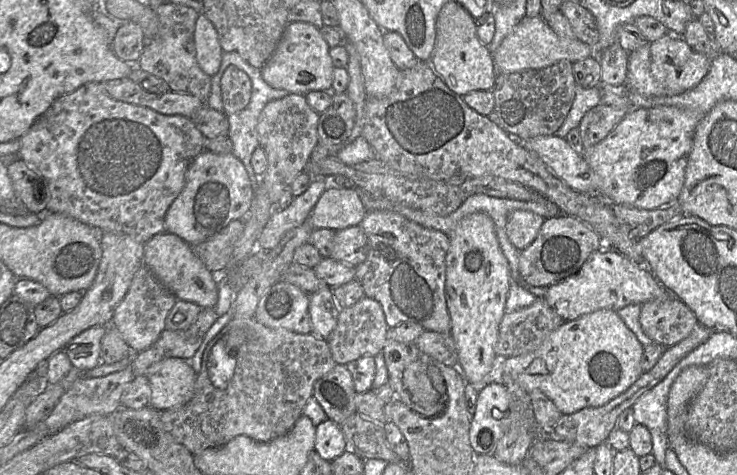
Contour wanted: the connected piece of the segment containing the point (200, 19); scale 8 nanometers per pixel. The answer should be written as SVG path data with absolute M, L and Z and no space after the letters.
M204 14L197 17L194 44L199 67L208 76L214 76L221 64L222 48L215 27Z

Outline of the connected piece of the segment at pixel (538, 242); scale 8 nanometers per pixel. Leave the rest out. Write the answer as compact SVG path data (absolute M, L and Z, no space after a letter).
M560 214L545 219L535 240L519 253L520 275L531 286L549 287L578 272L602 243L597 233L574 216Z

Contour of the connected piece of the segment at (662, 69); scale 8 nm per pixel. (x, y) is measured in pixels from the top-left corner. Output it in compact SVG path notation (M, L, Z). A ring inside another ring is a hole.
M668 33L629 53L625 85L643 96L674 96L697 86L707 75L712 58L693 50L680 36Z

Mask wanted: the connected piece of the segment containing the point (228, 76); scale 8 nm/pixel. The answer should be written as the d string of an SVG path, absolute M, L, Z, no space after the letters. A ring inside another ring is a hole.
M234 65L221 78L223 112L228 116L242 111L250 102L252 84L249 76Z

